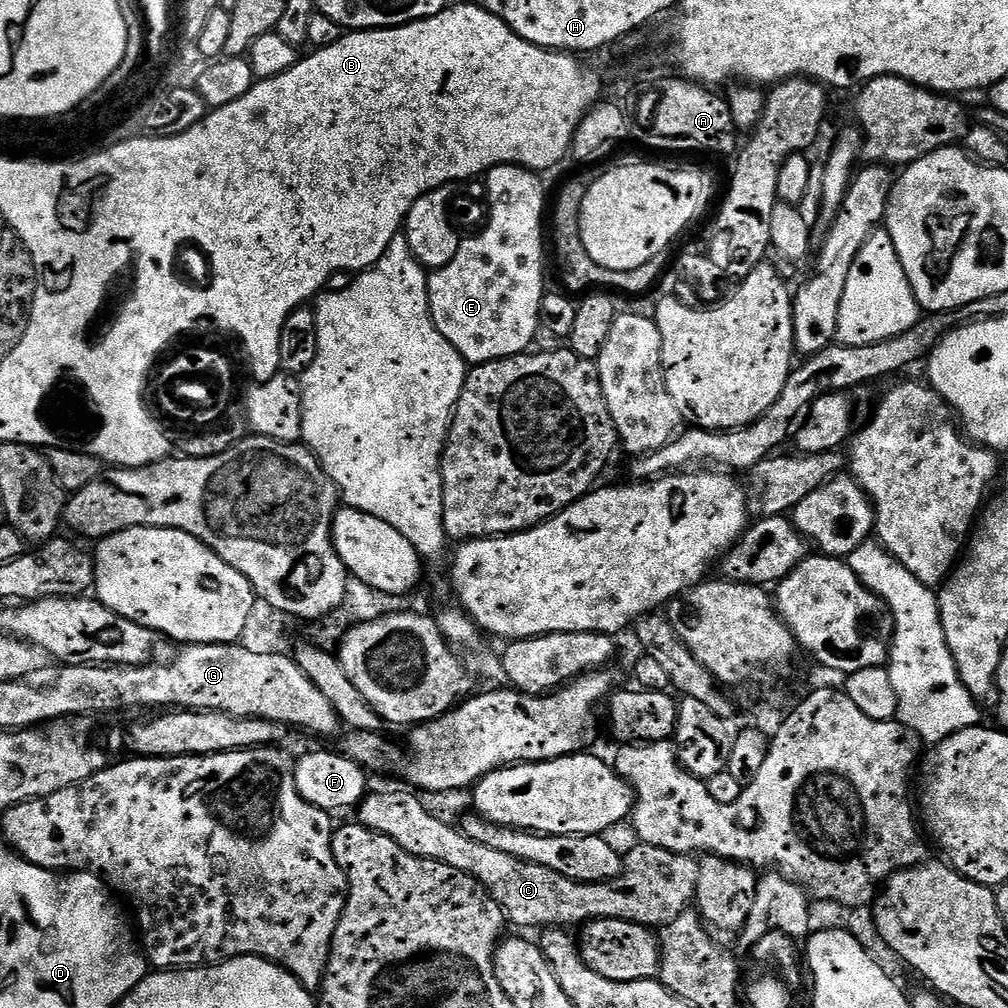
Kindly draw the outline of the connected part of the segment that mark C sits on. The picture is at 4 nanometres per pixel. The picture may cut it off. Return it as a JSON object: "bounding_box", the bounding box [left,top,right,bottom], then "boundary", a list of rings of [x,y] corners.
{"bounding_box":[358,790,700,930],"boundary":[[[376,790],[369,791],[368,795],[360,801],[358,805],[359,823],[363,824],[365,828],[368,828],[371,832],[377,832],[382,834],[386,838],[390,838],[394,842],[398,842],[398,846],[402,846],[402,850],[406,850],[410,854],[415,856],[421,856],[427,860],[433,860],[434,862],[442,862],[446,866],[454,866],[454,870],[462,870],[467,876],[472,876],[476,881],[481,884],[482,887],[488,891],[504,907],[504,915],[509,921],[512,920],[520,928],[540,928],[539,930],[548,930],[553,926],[572,926],[568,924],[577,924],[577,926],[583,926],[588,923],[589,920],[629,920],[635,924],[643,924],[646,928],[653,930],[663,929],[665,926],[675,922],[680,915],[689,911],[693,907],[696,900],[696,891],[698,890],[698,878],[700,877],[700,861],[695,855],[685,854],[682,852],[671,852],[670,850],[662,850],[658,846],[650,846],[649,844],[642,844],[639,842],[633,843],[633,848],[623,853],[622,856],[622,871],[620,875],[613,877],[612,880],[603,880],[600,884],[584,884],[582,881],[571,880],[566,878],[562,874],[554,874],[554,870],[546,870],[546,866],[538,866],[534,862],[526,862],[525,860],[519,860],[514,858],[510,854],[502,854],[502,850],[493,850],[490,846],[482,846],[482,842],[474,842],[474,838],[466,838],[466,834],[461,832],[459,827],[455,823],[447,824],[444,820],[439,820],[422,801],[421,797],[417,795],[415,791],[404,790],[408,792],[376,792]]]}

